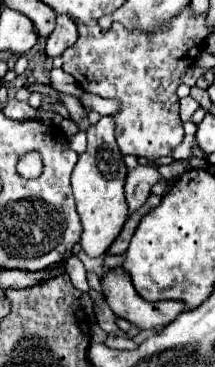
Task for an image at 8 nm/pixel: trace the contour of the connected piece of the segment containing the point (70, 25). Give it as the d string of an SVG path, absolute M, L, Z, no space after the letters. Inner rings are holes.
M58 16L58 24L56 30L48 36L48 44L46 44L46 54L50 58L60 56L66 48L72 46L72 42L78 40L78 28L74 24L74 20L70 16Z

